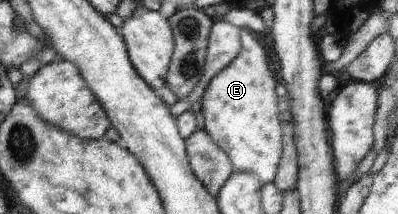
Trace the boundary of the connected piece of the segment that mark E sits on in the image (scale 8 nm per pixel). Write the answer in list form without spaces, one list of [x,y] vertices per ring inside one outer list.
[[[240,27],[239,30],[240,52],[232,64],[212,78],[199,96],[202,98],[201,114],[204,116],[206,132],[212,142],[228,155],[233,172],[254,172],[264,185],[275,179],[283,151],[279,100],[264,46],[254,34],[252,36],[250,29]]]

